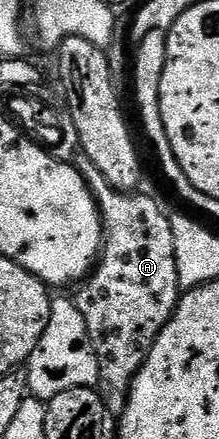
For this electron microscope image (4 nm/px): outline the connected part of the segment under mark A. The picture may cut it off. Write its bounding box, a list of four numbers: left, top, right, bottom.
[75,158,183,417]

